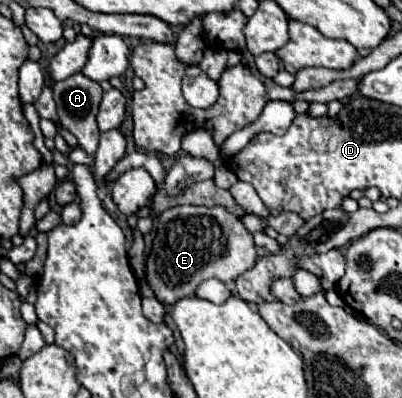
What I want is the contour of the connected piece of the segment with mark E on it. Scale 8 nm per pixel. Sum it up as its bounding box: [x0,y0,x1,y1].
[147,206,257,306]

